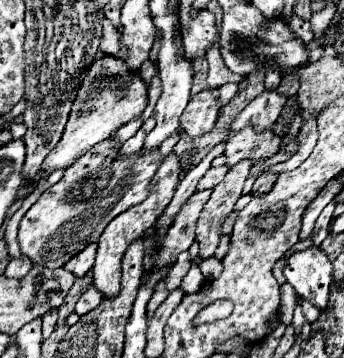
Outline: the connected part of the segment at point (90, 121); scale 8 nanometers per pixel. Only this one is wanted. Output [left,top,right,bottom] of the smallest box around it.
[42,54,148,176]

